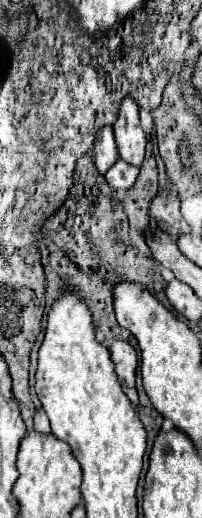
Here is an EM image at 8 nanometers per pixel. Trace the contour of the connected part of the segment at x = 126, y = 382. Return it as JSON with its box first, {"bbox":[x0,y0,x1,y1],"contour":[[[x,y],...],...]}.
{"bbox":[110,340,138,406],"contour":[[[114,340],[114,344],[110,346],[110,358],[114,362],[114,370],[116,370],[116,376],[118,376],[118,382],[124,390],[124,394],[136,406],[138,404],[138,394],[136,394],[136,388],[134,388],[136,366],[138,366],[136,350],[126,340]]]}

